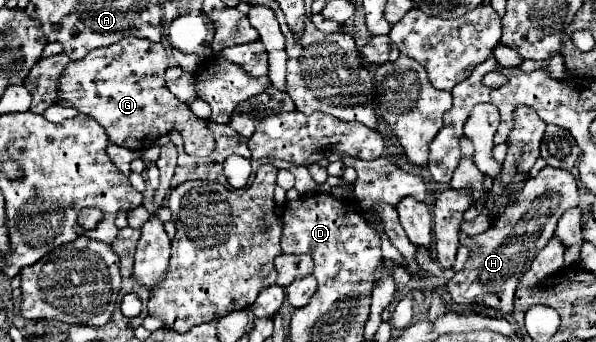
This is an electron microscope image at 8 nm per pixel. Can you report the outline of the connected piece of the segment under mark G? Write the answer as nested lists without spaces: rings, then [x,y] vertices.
[[[123,38],[113,46],[91,50],[81,62],[69,62],[59,78],[57,104],[89,114],[105,128],[109,140],[117,146],[145,150],[155,144],[157,138],[179,132],[189,156],[209,156],[215,148],[213,134],[205,120],[197,118],[187,104],[167,90],[163,78],[167,66],[169,56],[163,44],[155,44],[147,38]]]

